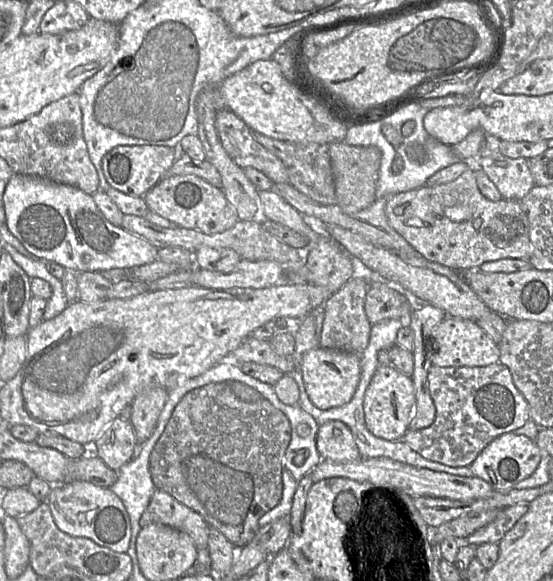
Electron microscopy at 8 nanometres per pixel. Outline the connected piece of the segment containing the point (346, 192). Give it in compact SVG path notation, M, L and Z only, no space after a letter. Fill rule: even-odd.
M343 142L329 145L337 205L347 214L357 213L376 200L376 186L381 164L381 151L374 146L352 146Z

